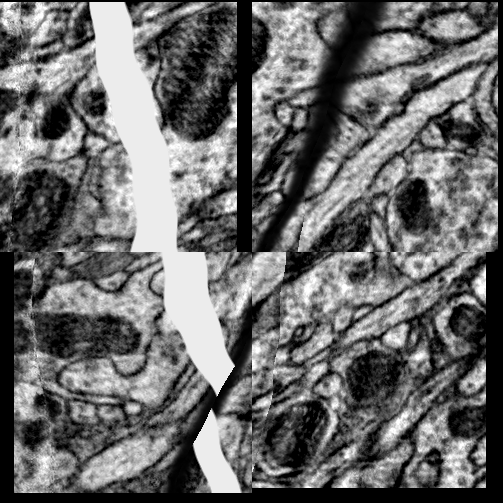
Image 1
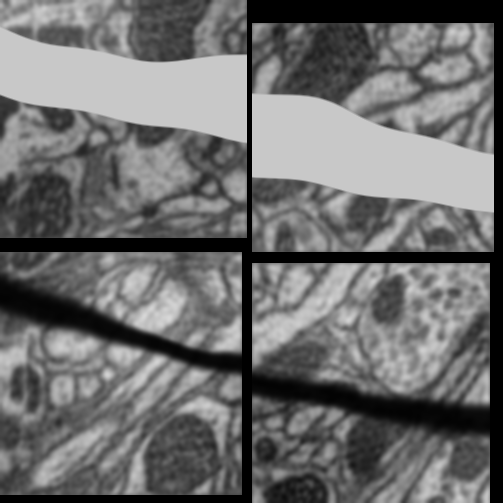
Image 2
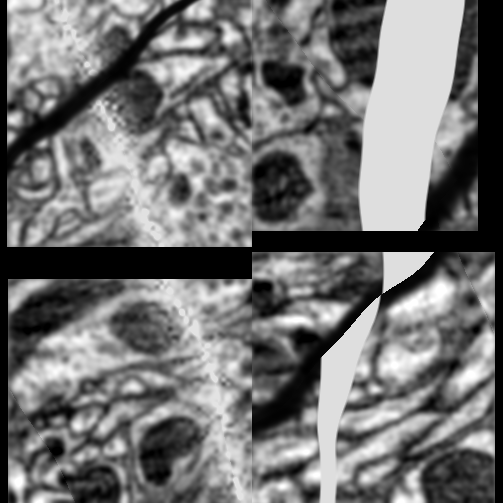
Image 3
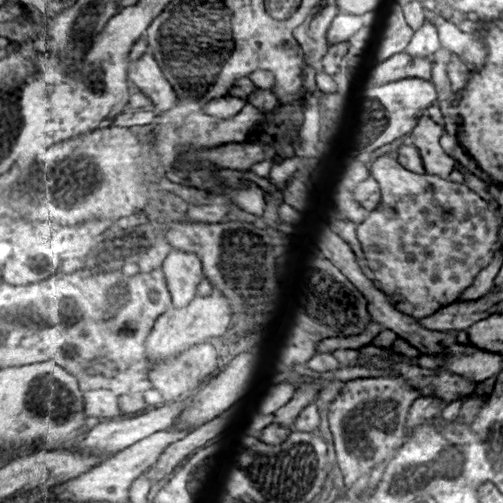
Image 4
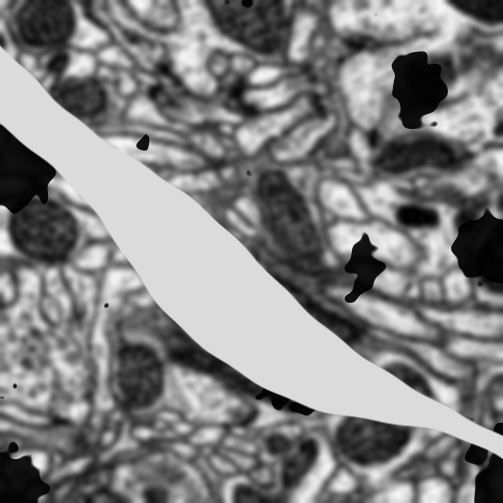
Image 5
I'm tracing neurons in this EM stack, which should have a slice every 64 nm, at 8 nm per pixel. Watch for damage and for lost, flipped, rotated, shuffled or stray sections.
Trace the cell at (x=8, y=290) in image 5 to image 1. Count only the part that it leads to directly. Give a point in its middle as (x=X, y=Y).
(x=433, y=138)

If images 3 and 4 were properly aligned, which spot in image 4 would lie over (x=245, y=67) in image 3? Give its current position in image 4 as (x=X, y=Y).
(x=466, y=94)

